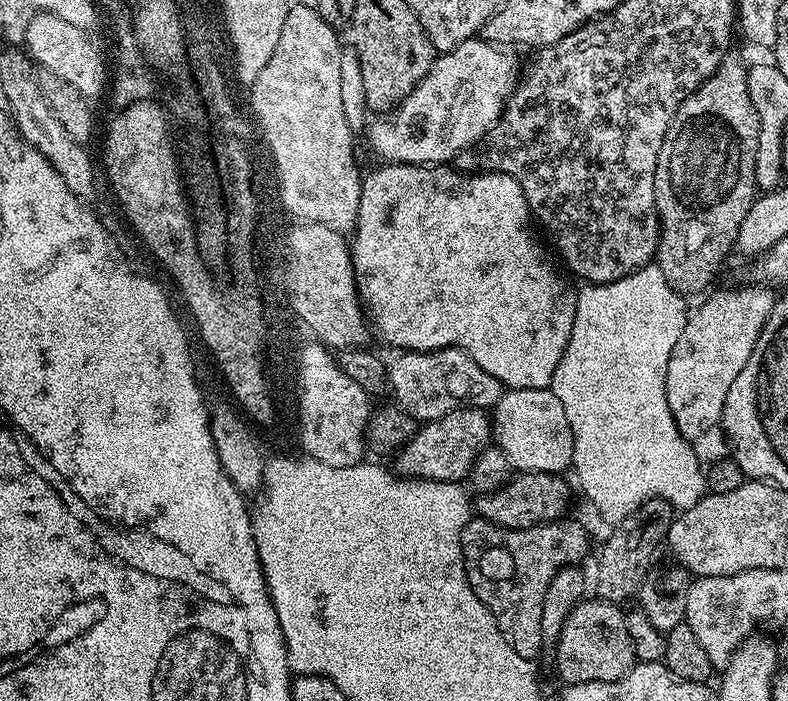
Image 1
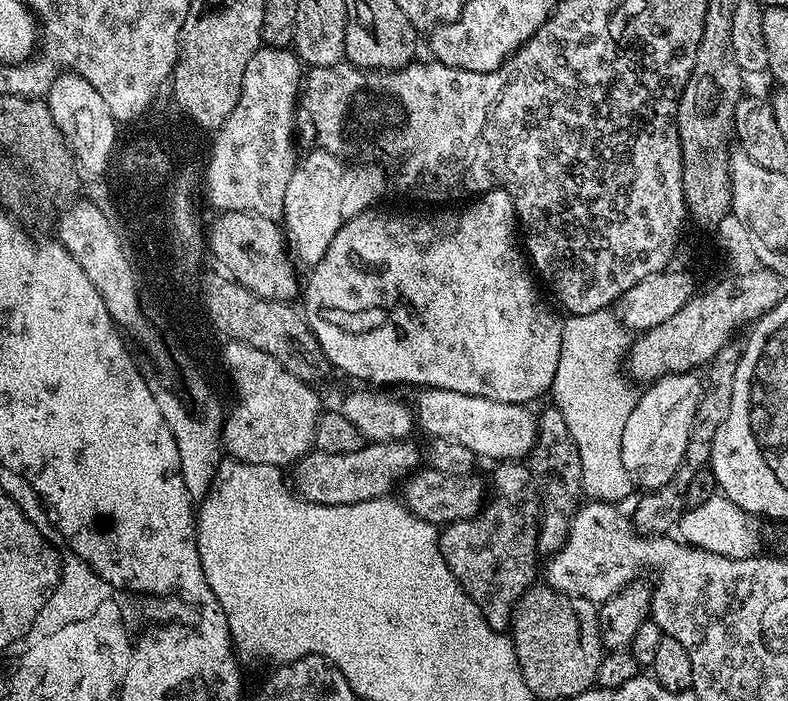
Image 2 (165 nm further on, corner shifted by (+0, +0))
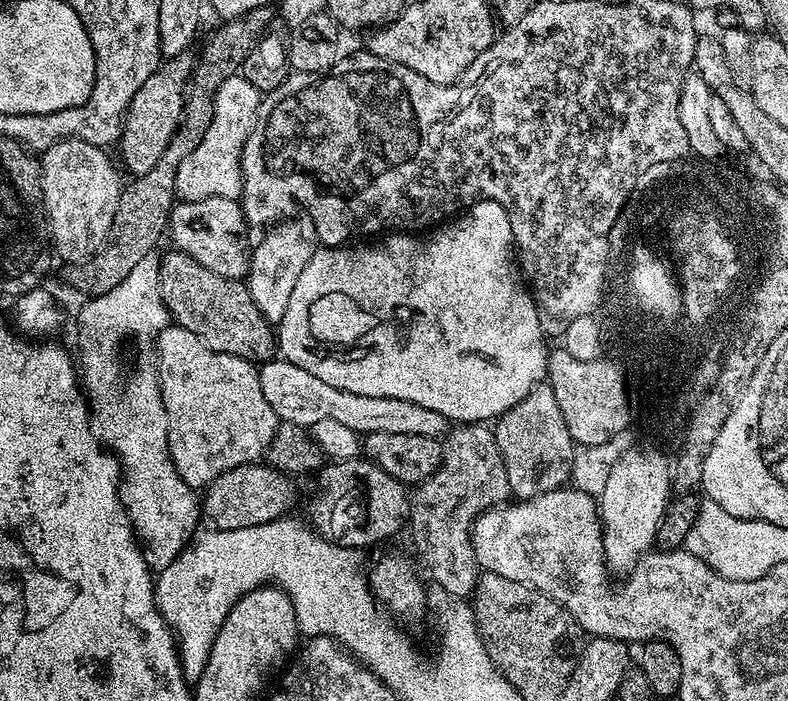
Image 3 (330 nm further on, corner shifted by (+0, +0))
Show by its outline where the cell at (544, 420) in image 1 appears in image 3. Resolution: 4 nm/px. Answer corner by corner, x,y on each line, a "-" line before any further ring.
269,358
259,365
260,385
266,402
286,424
310,426
322,422
322,418
334,418
350,426
357,434
422,434
443,437
449,431
450,422
438,410
428,410
414,402
402,402
402,398
370,398
366,394
350,394
350,390
338,390
322,378
314,378
310,370
294,366
283,358

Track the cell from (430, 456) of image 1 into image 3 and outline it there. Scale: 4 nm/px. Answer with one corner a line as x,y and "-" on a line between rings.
253,462
238,466
234,470
226,470
226,474
214,478
214,482
203,489
203,519
213,528
242,530
246,526
262,526
271,520
287,517
291,513
288,511
296,504
296,484
292,480
295,479
289,473
280,472
266,462

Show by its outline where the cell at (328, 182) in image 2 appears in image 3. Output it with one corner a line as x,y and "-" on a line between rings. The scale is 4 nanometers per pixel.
288,218
269,227
263,233
260,245
253,247
248,262
246,283
250,290
250,298
254,298
254,306
262,310
269,324
279,325
282,314
286,314
286,305
290,302
290,294
298,282
298,274
306,270
306,262
310,262
318,244
316,227
307,218

